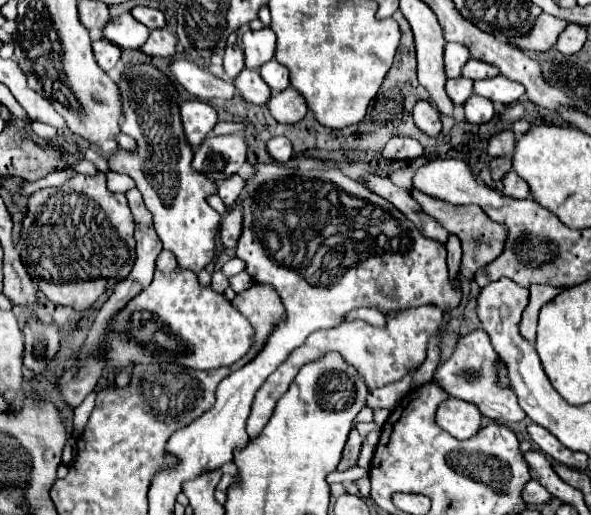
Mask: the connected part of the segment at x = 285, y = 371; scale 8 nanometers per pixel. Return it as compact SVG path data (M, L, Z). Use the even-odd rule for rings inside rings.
M426 305L426 307L388 313L386 315L386 327L374 327L366 321L352 321L352 323L342 323L334 329L324 329L324 331L312 333L310 339L306 339L306 343L302 347L294 349L288 355L288 359L266 379L262 389L256 391L252 411L250 411L250 417L246 421L248 437L256 439L262 433L264 425L272 417L276 401L288 391L288 387L294 381L300 367L306 365L308 361L316 361L322 355L336 351L342 355L342 359L348 365L356 367L356 371L360 373L360 377L364 377L364 383L372 391L372 389L384 387L388 383L400 381L412 369L418 369L426 359L426 343L434 335L436 327L440 327L440 323L442 323L442 311L434 305Z

